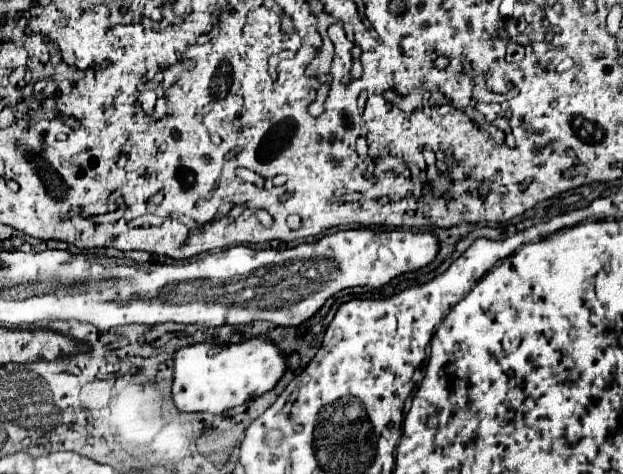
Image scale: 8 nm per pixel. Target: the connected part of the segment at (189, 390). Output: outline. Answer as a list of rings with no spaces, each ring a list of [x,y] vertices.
[[[253,337],[241,343],[197,343],[175,353],[173,401],[179,411],[223,413],[271,391],[287,371],[285,353],[271,337]]]

